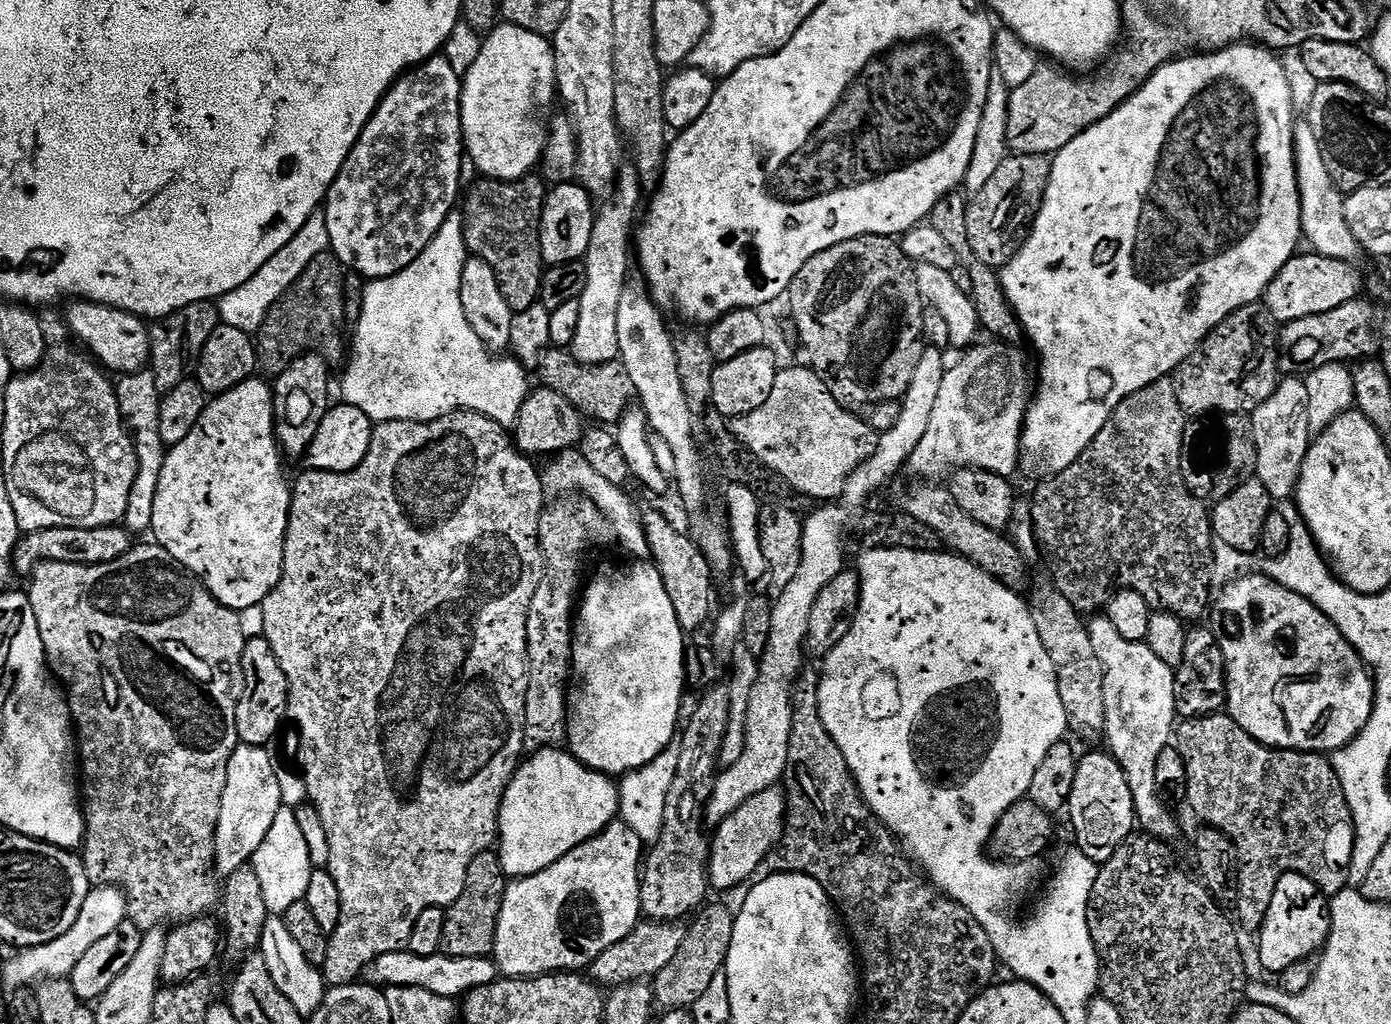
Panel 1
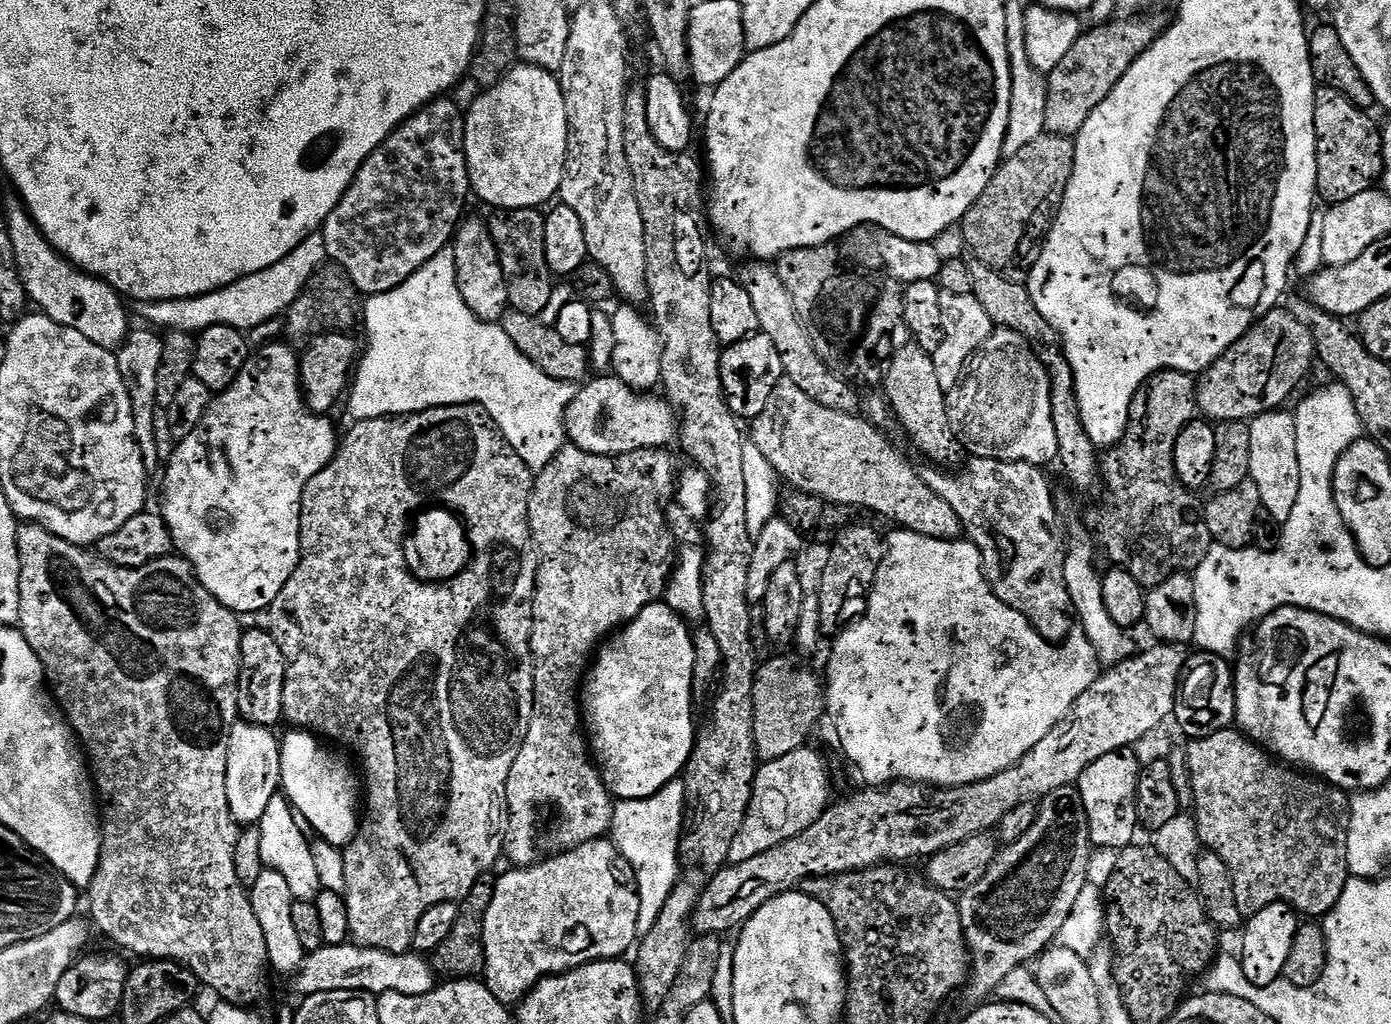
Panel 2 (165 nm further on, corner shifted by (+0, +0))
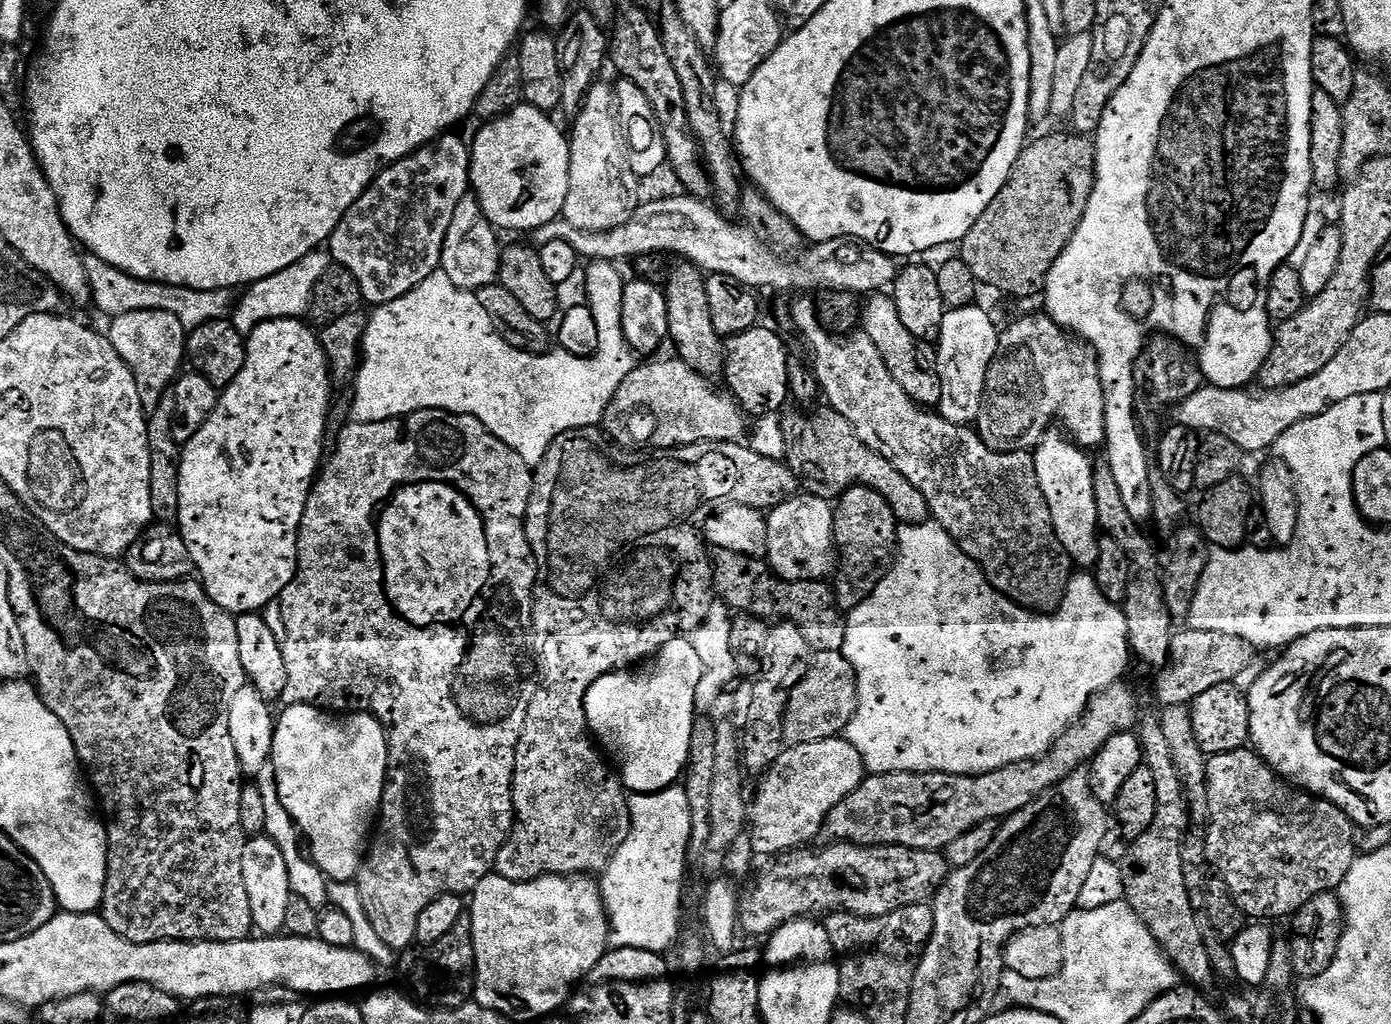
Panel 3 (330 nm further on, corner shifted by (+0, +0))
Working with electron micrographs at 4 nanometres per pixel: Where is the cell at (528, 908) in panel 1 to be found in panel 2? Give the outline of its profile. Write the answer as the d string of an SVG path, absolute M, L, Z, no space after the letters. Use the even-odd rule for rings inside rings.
M601 838L594 842L586 842L577 848L569 848L561 851L559 854L552 854L547 858L541 859L530 868L513 867L512 872L508 872L499 881L495 881L493 890L493 900L490 902L490 910L486 910L484 918L484 944L485 944L485 966L482 973L483 979L486 981L488 988L494 994L494 998L498 998L504 1004L509 1006L519 1005L520 1001L528 995L530 989L537 982L543 980L546 976L554 976L561 972L568 972L571 968L577 968L583 964L589 964L592 960L615 960L625 955L624 951L631 949L637 943L638 933L638 906L640 899L638 898L638 890L636 889L636 875L630 866L630 862L626 862L626 858L611 839Z

